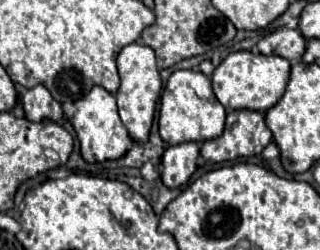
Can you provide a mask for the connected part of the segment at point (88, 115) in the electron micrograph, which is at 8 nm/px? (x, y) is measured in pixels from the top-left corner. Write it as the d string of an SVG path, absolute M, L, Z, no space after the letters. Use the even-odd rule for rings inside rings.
M95 85L85 97L75 101L75 109L77 111L75 111L71 123L73 123L73 129L75 129L79 145L81 145L81 155L87 163L119 159L133 147L133 139L129 137L127 129L123 127L123 123L119 119L113 93Z

